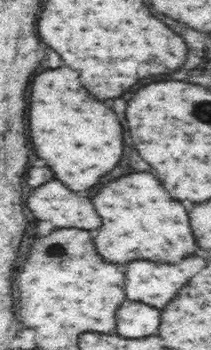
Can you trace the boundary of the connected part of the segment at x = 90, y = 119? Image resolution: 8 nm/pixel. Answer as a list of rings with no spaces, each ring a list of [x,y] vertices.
[[[69,67],[37,75],[29,97],[29,137],[35,153],[45,159],[51,171],[71,191],[91,189],[99,179],[117,167],[123,155],[123,129],[117,115],[87,93]]]

